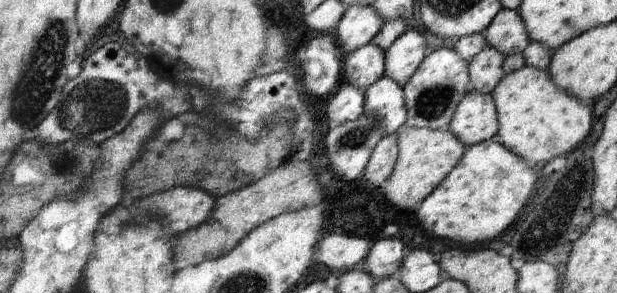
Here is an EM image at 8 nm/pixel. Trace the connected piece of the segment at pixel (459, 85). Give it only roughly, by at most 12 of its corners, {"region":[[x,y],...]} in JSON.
{"region":[[442,48],[404,85],[407,128],[447,129],[468,62]]}

